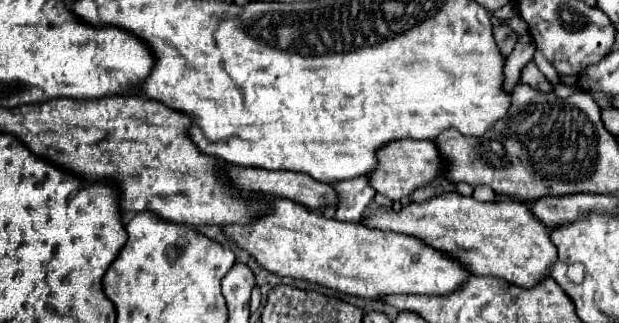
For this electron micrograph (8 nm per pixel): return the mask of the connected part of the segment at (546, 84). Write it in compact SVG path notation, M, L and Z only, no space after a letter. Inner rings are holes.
M530 61L530 63L524 67L520 81L526 83L526 85L530 85L530 87L534 87L534 89L538 89L538 91L544 91L544 93L552 93L552 91L554 91L552 83L542 75L542 71L538 69L538 65L536 65L534 61Z

